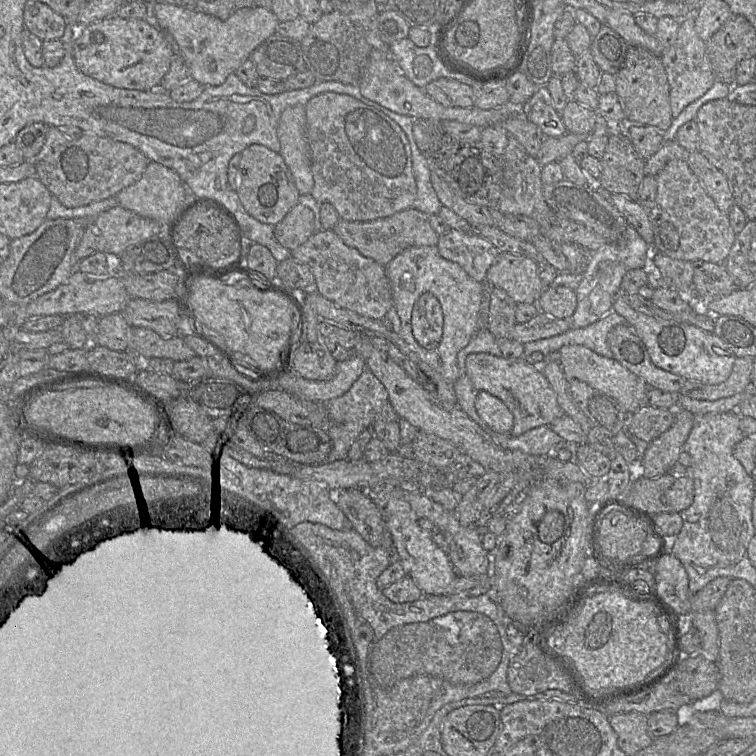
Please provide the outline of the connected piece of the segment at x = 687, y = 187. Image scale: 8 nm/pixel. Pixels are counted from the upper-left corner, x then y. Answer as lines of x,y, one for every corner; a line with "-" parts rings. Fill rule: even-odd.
669,161
655,177
657,195
654,206
649,210
654,234
653,249
672,259
724,264
737,234
728,214
717,207
685,161

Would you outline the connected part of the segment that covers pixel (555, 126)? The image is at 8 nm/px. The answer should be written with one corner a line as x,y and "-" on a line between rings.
546,86
537,87
519,111
536,124
546,137
560,137
567,133
561,115
554,109

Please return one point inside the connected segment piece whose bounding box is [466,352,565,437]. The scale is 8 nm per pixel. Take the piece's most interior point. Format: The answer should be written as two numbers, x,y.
524,389

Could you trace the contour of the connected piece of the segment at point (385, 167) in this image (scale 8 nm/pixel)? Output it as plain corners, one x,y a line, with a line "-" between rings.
334,92
320,93
305,105
306,139
314,185
310,195
319,203
329,202
339,218
370,221
413,207
417,186
413,174
411,148
401,127
390,117
356,98

